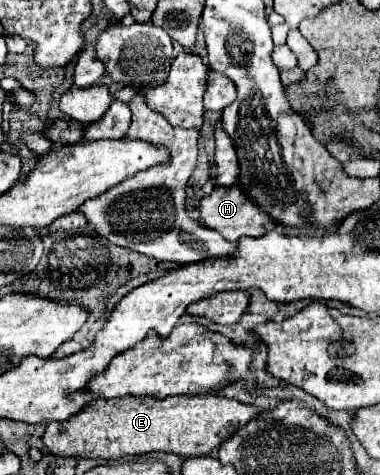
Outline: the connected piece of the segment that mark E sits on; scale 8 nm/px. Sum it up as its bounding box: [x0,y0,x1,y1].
[44,395,262,459]

